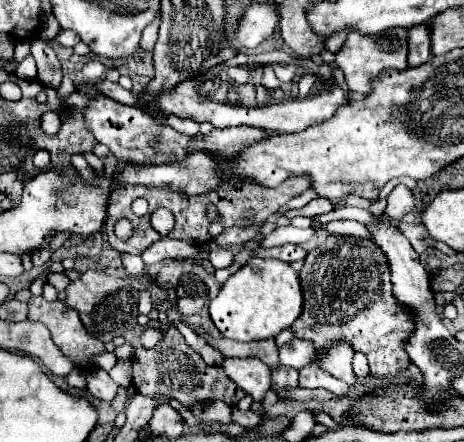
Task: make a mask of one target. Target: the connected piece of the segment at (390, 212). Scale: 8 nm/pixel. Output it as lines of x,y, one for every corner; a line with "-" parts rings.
396,186
390,196
388,196
388,206
384,210
384,214
392,220
392,222
400,222
404,214
408,214
414,208
414,198
412,192
406,186

